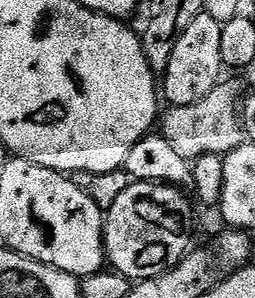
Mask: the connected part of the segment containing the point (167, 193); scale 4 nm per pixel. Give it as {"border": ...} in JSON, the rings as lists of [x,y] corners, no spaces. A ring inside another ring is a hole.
{"border":[[[133,181],[114,200],[104,219],[104,257],[107,265],[129,280],[141,282],[174,268],[192,242],[192,206],[183,189],[167,182]]]}

